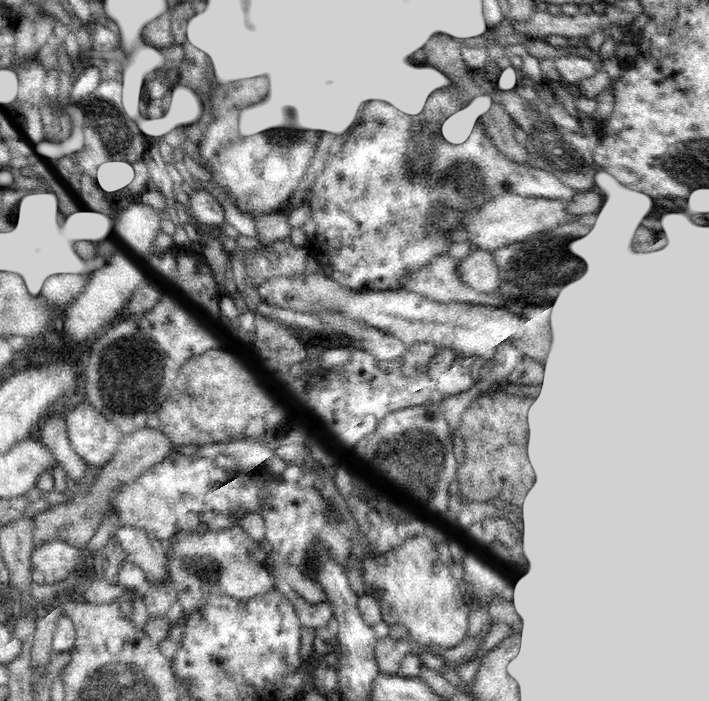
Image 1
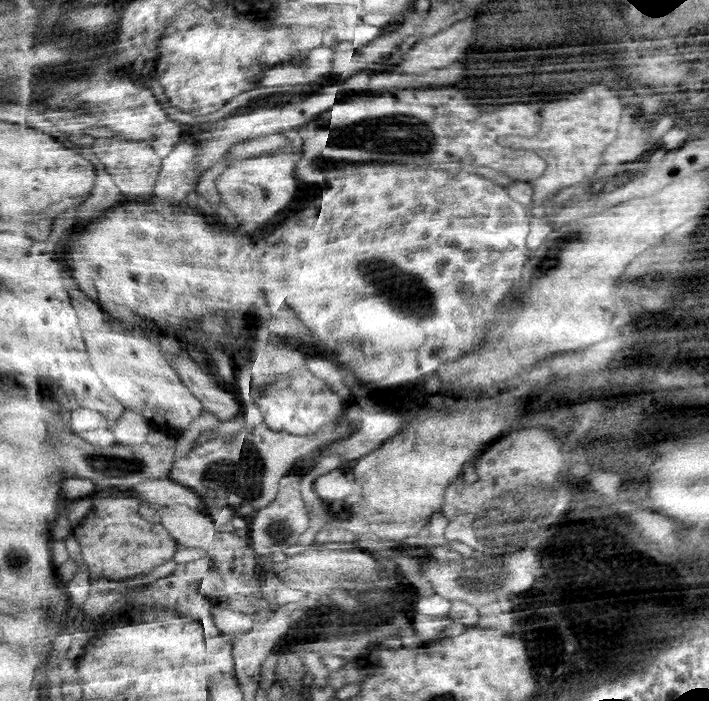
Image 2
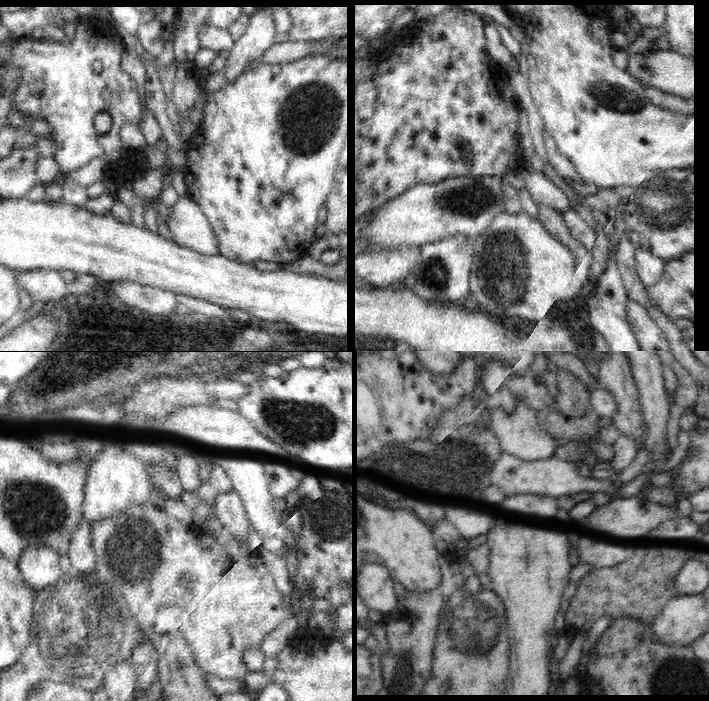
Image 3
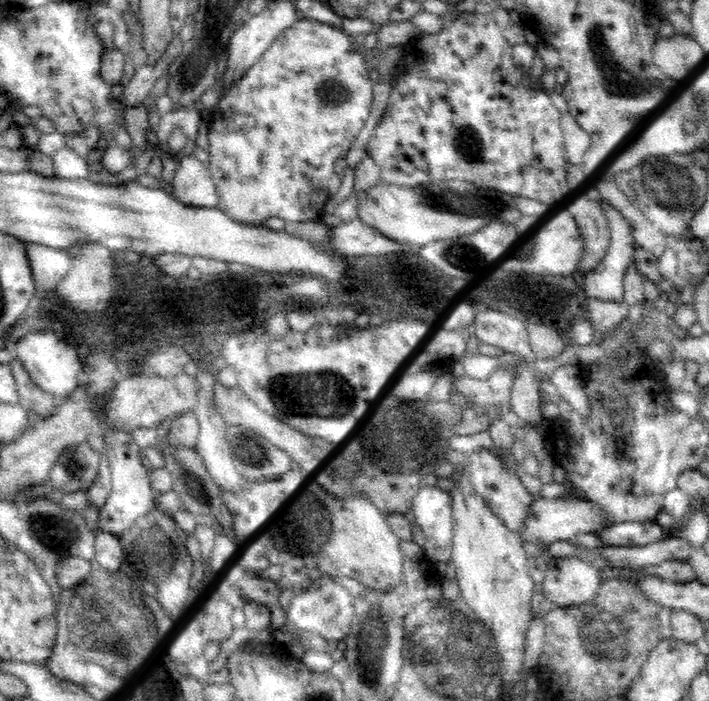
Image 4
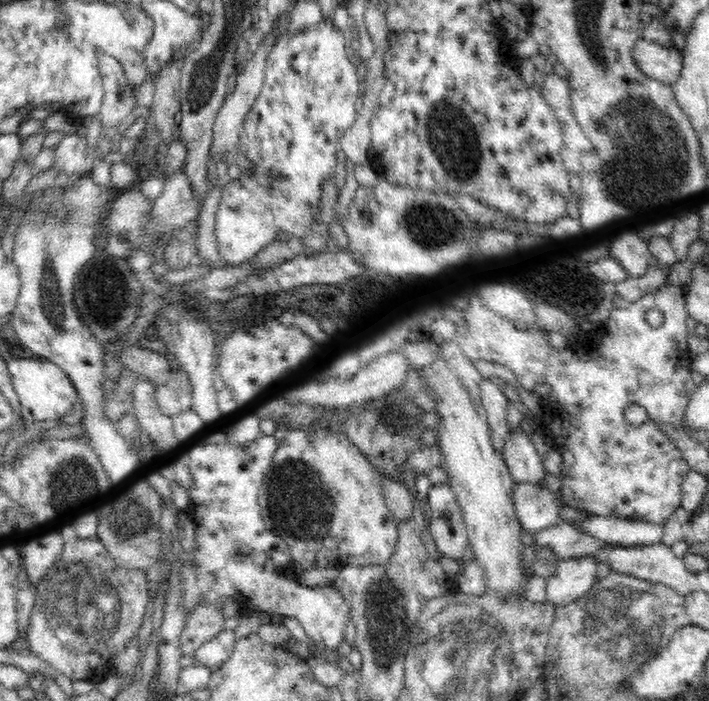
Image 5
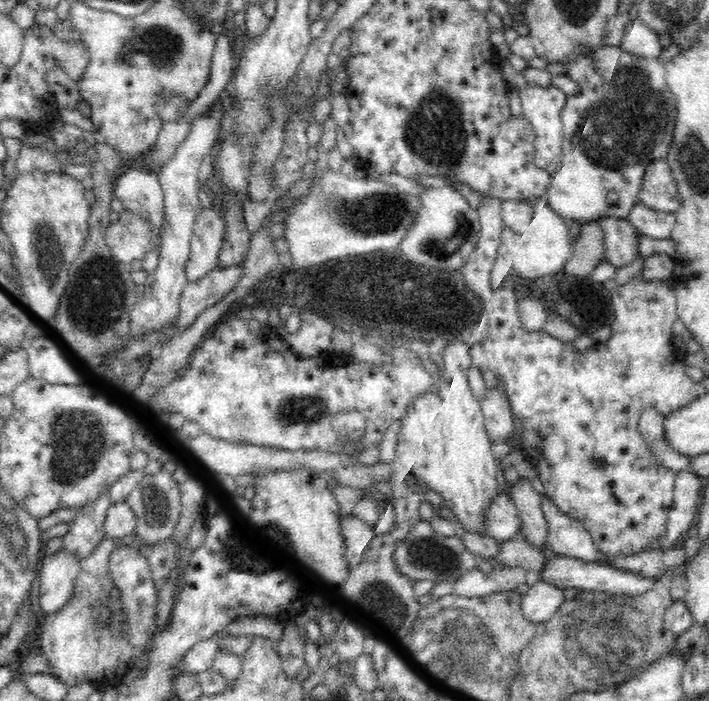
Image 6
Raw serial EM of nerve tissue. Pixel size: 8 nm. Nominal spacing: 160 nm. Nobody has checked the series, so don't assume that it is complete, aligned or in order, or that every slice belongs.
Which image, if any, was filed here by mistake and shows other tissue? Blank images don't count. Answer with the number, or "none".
2

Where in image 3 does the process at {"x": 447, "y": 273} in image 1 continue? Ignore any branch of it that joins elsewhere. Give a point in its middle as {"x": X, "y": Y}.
{"x": 380, "y": 268}

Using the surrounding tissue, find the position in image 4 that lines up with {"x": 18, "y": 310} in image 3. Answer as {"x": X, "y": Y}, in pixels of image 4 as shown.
{"x": 52, "y": 289}

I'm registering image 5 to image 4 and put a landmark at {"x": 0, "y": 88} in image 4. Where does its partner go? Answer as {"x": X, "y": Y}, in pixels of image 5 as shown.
{"x": 32, "y": 83}

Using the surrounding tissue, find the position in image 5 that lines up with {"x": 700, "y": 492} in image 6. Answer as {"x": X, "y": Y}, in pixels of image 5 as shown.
{"x": 708, "y": 478}

